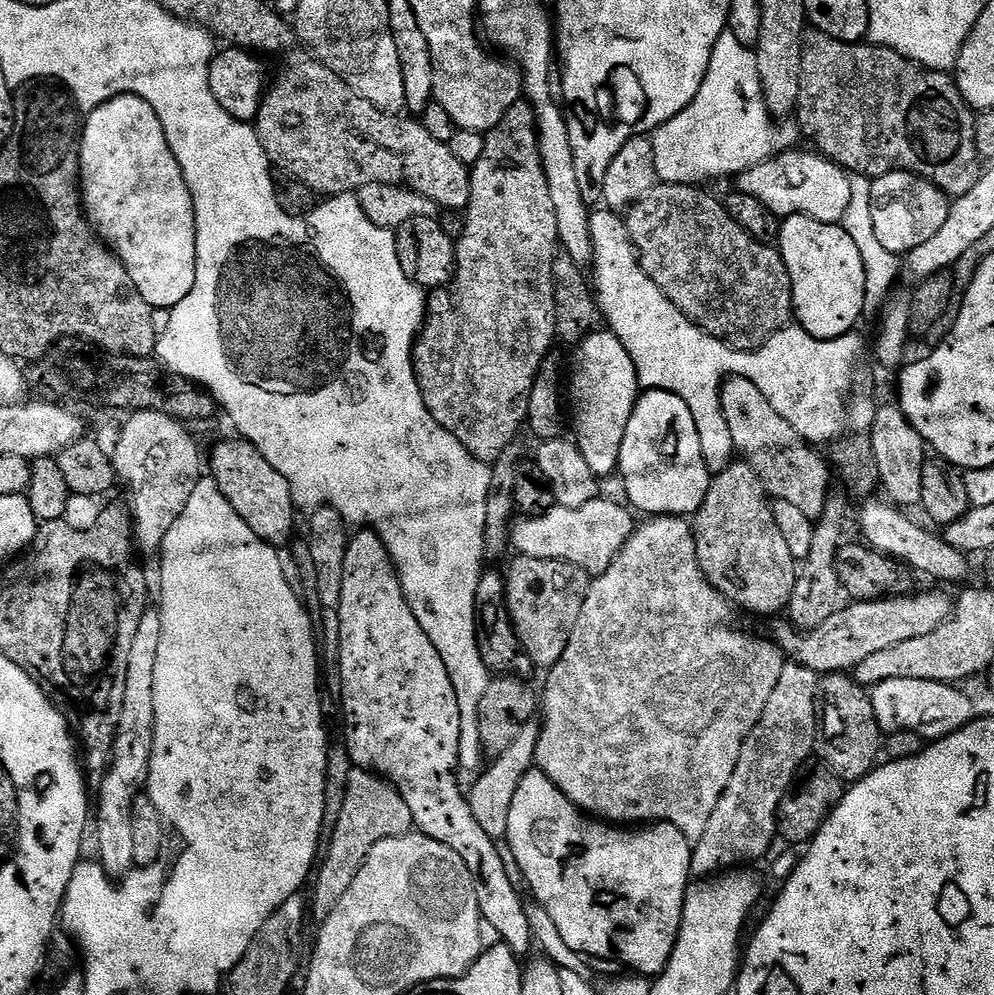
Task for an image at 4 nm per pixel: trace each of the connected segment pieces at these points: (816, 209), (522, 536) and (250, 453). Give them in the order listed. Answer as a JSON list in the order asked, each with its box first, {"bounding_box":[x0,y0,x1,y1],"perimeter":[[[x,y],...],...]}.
[{"bounding_box":[735,151,852,224],"perimeter":[[[815,151],[779,153],[763,164],[747,168],[735,177],[739,191],[757,196],[778,217],[809,216],[818,222],[840,224],[852,197],[852,176],[832,160],[826,160]]]},{"bounding_box":[511,498,634,574],"perimeter":[[[597,498],[586,506],[557,506],[549,512],[520,518],[524,520],[517,519],[511,525],[511,547],[522,556],[539,560],[561,560],[563,564],[573,564],[589,574],[599,574],[614,562],[634,531],[633,513],[621,504]]]},{"bounding_box":[210,438,298,546],"perimeter":[[[243,438],[235,439],[228,440],[221,448],[213,450],[210,479],[218,486],[218,490],[222,490],[226,502],[234,506],[238,518],[242,518],[242,522],[246,522],[246,526],[250,526],[250,530],[254,530],[254,534],[258,534],[260,540],[265,540],[267,544],[273,546],[281,546],[280,544],[286,543],[291,538],[298,515],[296,503],[292,500],[290,482],[286,482],[286,478],[282,478],[282,474],[278,474],[278,470],[274,470],[270,462],[266,462],[264,453],[258,451],[250,441]]]}]

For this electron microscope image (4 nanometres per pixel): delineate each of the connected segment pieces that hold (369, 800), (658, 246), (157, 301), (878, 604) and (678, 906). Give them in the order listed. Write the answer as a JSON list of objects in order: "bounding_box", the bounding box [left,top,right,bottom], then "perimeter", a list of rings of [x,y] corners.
[{"bounding_box":[310,767,413,922],"perimeter":[[[353,767],[346,786],[346,803],[342,806],[342,814],[338,814],[338,826],[334,826],[334,838],[330,838],[330,846],[323,849],[314,876],[316,893],[312,900],[310,896],[311,915],[317,916],[320,922],[327,919],[334,906],[342,902],[342,894],[350,890],[350,882],[358,878],[358,870],[362,870],[370,850],[374,850],[378,842],[386,842],[386,838],[409,835],[413,828],[410,806],[402,802],[402,794],[398,794],[396,787],[374,772]]]},{"bounding_box":[626,183,794,352],"perimeter":[[[657,183],[656,188],[640,203],[626,212],[626,223],[632,244],[636,247],[640,269],[656,283],[658,290],[692,320],[722,343],[743,352],[767,344],[774,334],[783,332],[794,320],[792,282],[786,262],[772,244],[755,240],[705,189],[690,184]]]},{"bounding_box":[80,94,196,310],"perimeter":[[[127,94],[115,96],[113,100],[107,100],[102,106],[91,109],[87,113],[80,134],[80,190],[82,193],[82,211],[88,223],[92,225],[92,231],[104,241],[111,251],[116,253],[117,260],[124,263],[138,294],[142,294],[145,302],[153,310],[160,310],[160,308],[171,310],[178,302],[182,302],[182,298],[186,298],[186,294],[190,294],[196,277],[196,211],[178,158],[174,158],[174,154],[170,150],[170,142],[166,142],[166,134],[158,122],[154,110],[142,98]]]},{"bounding_box":[770,592,953,674],"perimeter":[[[918,592],[907,596],[889,596],[883,600],[849,603],[841,612],[834,614],[834,618],[810,633],[800,631],[787,619],[777,619],[770,635],[771,643],[791,663],[806,666],[818,674],[847,673],[866,662],[870,654],[878,654],[878,650],[890,650],[898,646],[898,642],[910,642],[910,638],[922,638],[922,634],[930,634],[930,630],[938,630],[938,626],[952,619],[953,597],[951,600],[944,592]]]},{"bounding_box":[506,770,693,978],"perimeter":[[[541,770],[528,772],[518,784],[518,790],[514,792],[514,802],[510,804],[510,822],[508,823],[508,835],[506,837],[510,849],[514,852],[524,875],[524,882],[531,899],[536,900],[544,907],[546,914],[550,914],[550,922],[558,926],[558,934],[562,934],[562,942],[570,946],[570,950],[583,954],[585,957],[597,956],[600,960],[617,960],[625,964],[625,969],[639,974],[645,978],[656,978],[667,966],[671,952],[675,948],[676,939],[679,936],[683,922],[684,896],[687,894],[692,876],[692,850],[693,845],[678,830],[669,824],[653,823],[643,830],[625,830],[620,826],[613,826],[608,822],[601,822],[593,818],[572,804],[566,796]]]}]

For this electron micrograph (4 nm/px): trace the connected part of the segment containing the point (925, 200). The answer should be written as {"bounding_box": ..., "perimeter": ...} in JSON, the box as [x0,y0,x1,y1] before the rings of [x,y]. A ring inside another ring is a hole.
{"bounding_box":[872,172,949,254],"perimeter":[[[891,172],[872,180],[874,234],[878,234],[878,242],[891,252],[907,254],[934,238],[946,226],[949,207],[949,197],[941,188],[912,172]]]}

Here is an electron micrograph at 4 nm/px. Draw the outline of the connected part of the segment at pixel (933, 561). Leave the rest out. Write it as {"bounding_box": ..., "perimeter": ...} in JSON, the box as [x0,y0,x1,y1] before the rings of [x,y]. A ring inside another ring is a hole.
{"bounding_box":[860,500,970,582],"perimeter":[[[882,500],[882,502],[867,501],[860,516],[860,526],[863,539],[869,547],[900,563],[906,564],[917,573],[928,574],[942,582],[960,582],[967,578],[970,572],[967,555],[950,546],[941,535],[928,532],[912,519],[908,518],[899,507]]]}

